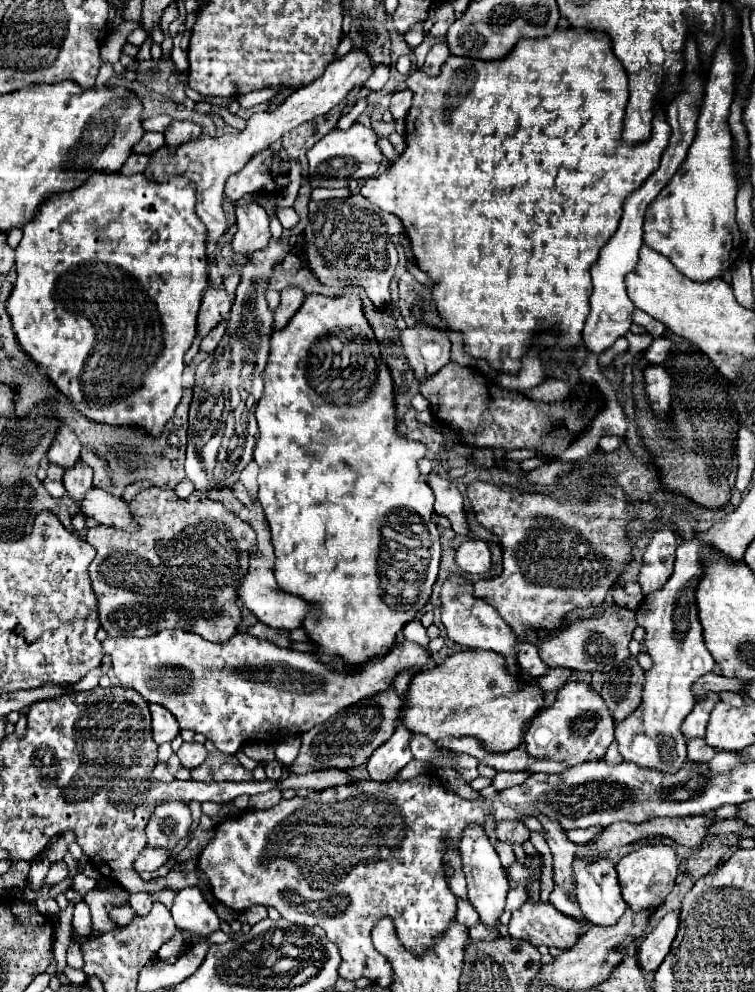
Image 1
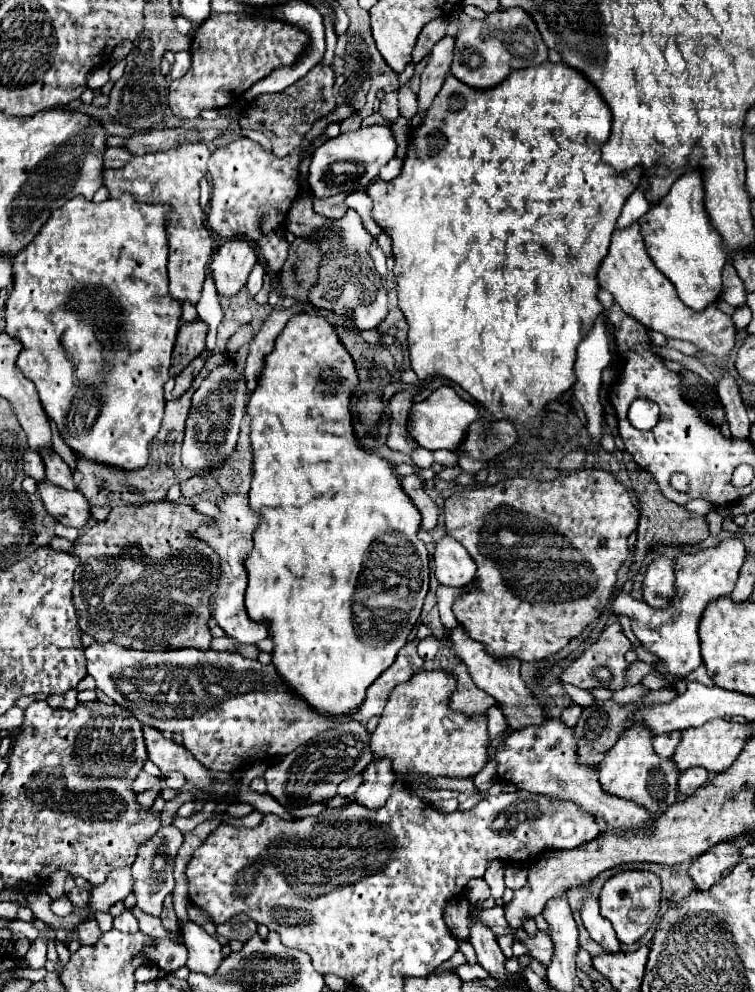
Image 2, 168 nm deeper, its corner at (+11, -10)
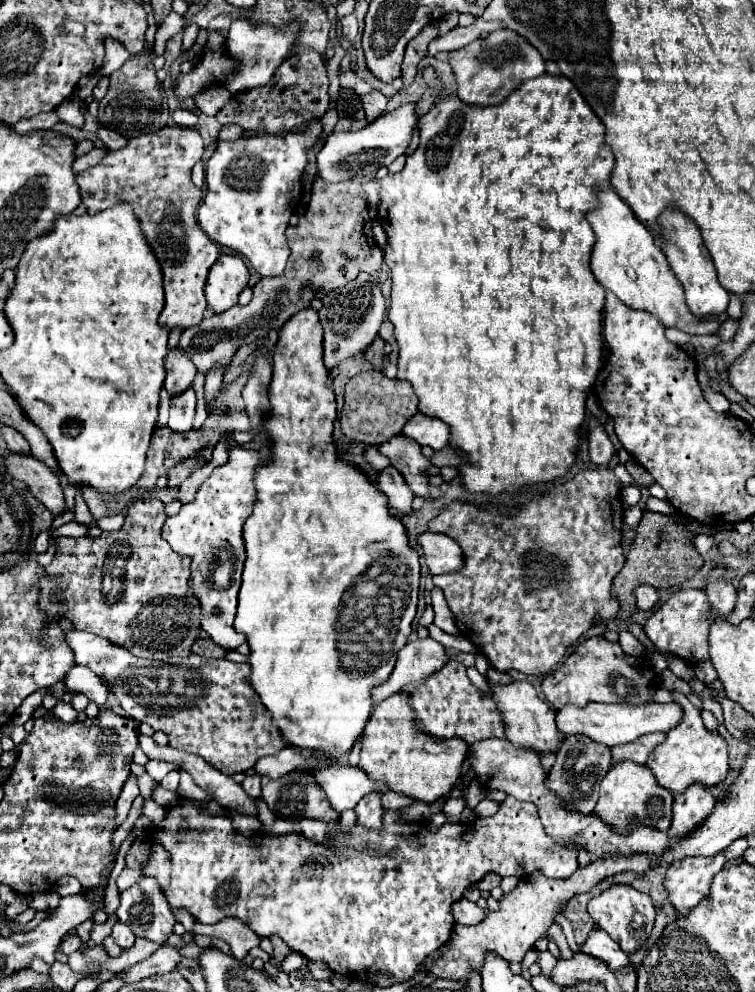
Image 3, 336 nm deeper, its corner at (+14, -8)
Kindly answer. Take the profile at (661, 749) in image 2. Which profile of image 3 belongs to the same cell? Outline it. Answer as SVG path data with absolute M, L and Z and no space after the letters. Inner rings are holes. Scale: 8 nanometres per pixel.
M654 732L654 734L644 734L642 738L638 738L636 742L624 744L624 746L614 746L612 748L612 762L622 762L622 760L634 760L638 764L646 764L648 756L652 754L652 750L662 744L666 738L666 734Z

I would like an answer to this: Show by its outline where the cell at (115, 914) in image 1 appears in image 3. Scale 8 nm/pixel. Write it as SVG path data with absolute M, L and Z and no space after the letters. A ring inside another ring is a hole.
M68 934L64 940L62 940L62 952L66 952L66 954L72 954L72 952L76 952L76 950L80 950L84 946L84 942L80 940L80 936L78 934Z

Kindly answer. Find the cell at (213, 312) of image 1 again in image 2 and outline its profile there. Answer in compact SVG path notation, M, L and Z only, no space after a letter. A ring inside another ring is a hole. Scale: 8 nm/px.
M197 320L191 324L181 324L171 358L171 372L169 372L171 378L177 378L191 360L201 356L201 352L205 350L205 336L207 336L205 322Z

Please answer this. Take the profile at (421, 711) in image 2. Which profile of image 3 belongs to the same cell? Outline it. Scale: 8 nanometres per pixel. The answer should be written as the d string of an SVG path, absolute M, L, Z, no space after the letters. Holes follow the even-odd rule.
M396 692L390 698L382 700L378 706L374 706L374 712L362 732L362 754L358 768L366 770L366 774L372 780L384 780L394 792L402 792L410 798L422 800L422 802L434 802L440 796L446 796L458 782L462 764L466 760L468 744L462 738L434 738L420 730L416 724L416 712L410 706L410 694L408 692Z

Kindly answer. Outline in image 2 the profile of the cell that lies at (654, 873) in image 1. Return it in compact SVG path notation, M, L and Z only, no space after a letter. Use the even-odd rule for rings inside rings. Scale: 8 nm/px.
M637 870L615 874L605 882L599 894L601 916L613 924L621 944L635 944L651 928L659 912L659 902L661 902L659 878L651 872L637 872Z

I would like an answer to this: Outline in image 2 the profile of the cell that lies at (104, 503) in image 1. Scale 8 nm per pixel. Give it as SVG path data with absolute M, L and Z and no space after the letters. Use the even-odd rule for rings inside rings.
M43 480L37 484L41 502L45 510L57 518L57 522L73 528L83 528L85 522L91 518L89 514L89 502L79 490L63 490L49 480Z

